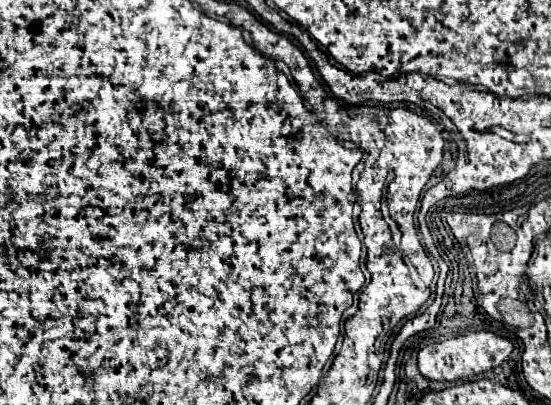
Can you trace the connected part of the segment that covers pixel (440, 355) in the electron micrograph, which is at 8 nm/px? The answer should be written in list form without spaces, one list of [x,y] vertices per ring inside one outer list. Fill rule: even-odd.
[[[485,330],[469,332],[463,336],[449,338],[449,340],[435,342],[435,344],[421,348],[417,354],[417,368],[429,380],[455,382],[461,378],[469,378],[469,376],[493,370],[511,354],[511,350],[513,350],[513,344],[509,340],[493,334],[493,332],[485,332]]]

